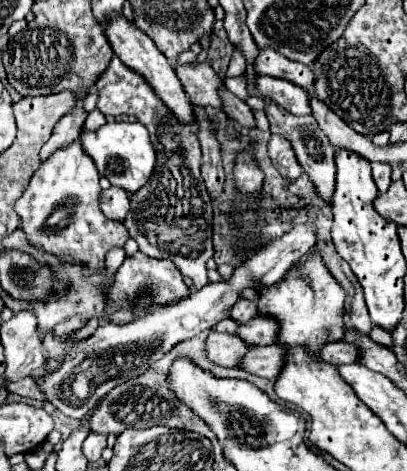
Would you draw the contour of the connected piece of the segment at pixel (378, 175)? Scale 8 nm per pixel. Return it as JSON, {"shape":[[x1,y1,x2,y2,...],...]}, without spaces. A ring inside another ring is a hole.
{"shape":[[371,164,373,166,373,180,379,188,379,192,387,192,391,184,391,166,389,164]]}

